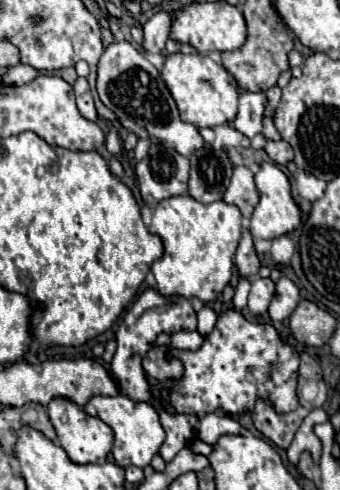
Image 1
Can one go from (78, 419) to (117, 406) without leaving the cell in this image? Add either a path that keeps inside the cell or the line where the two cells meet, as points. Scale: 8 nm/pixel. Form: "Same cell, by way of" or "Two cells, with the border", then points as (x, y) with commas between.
Two cells, with the border (83, 408), (85, 413), (98, 417), (113, 430), (114, 443), (111, 457)

